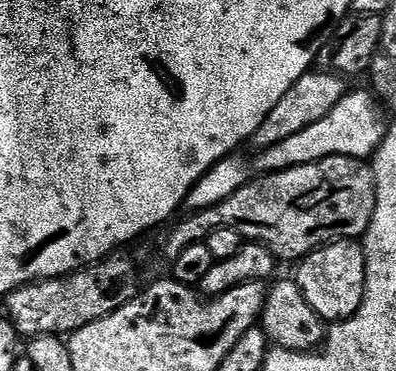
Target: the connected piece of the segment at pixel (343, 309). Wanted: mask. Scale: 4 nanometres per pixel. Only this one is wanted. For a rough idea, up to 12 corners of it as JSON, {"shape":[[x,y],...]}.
{"shape":[[324,244],[296,264],[307,305],[326,324],[365,296],[365,248]]}

